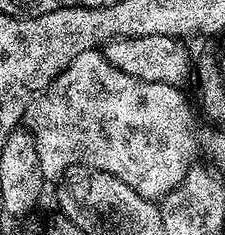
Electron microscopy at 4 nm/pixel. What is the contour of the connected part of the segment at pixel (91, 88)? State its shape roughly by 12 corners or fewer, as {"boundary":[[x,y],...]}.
{"boundary":[[98,50],[33,97],[47,181],[107,172],[145,200],[198,148],[181,87]]}

